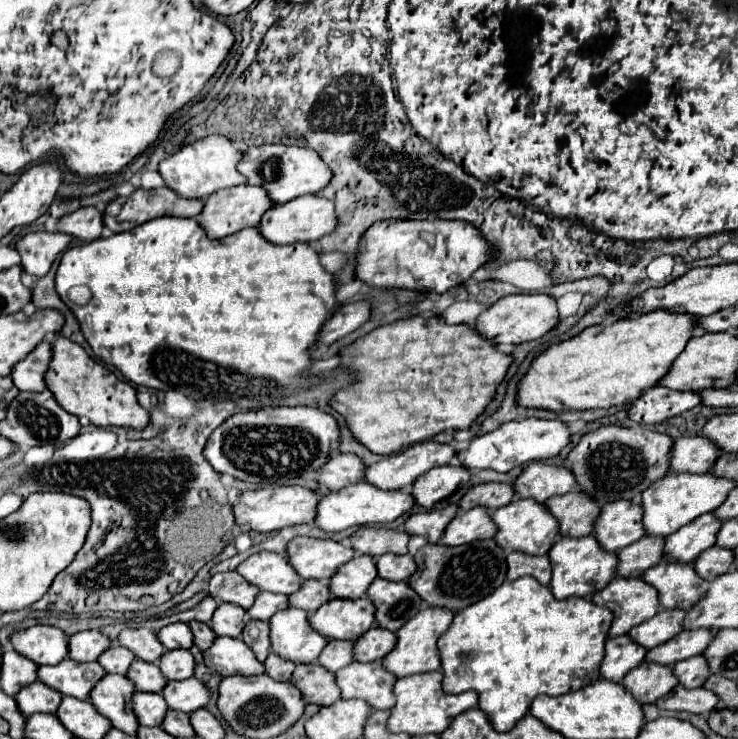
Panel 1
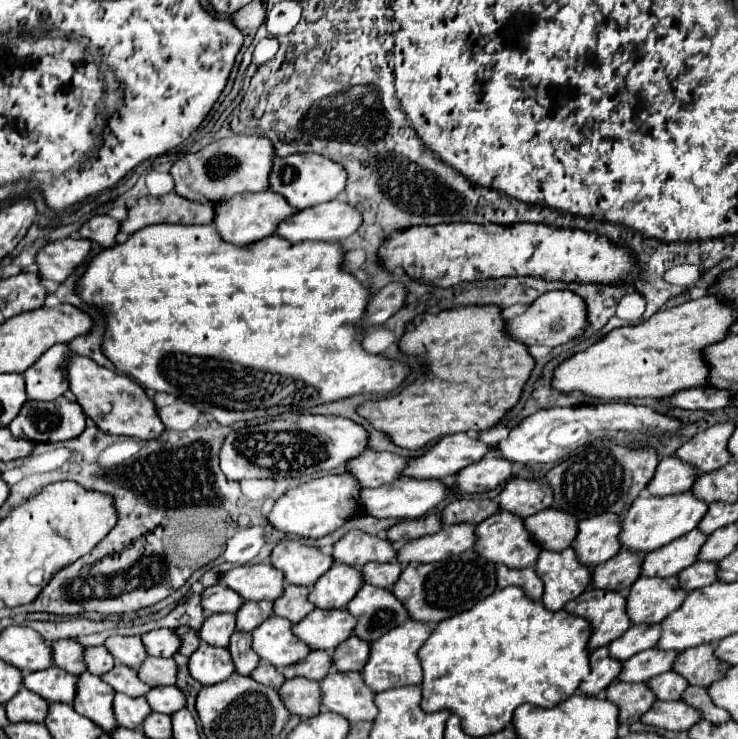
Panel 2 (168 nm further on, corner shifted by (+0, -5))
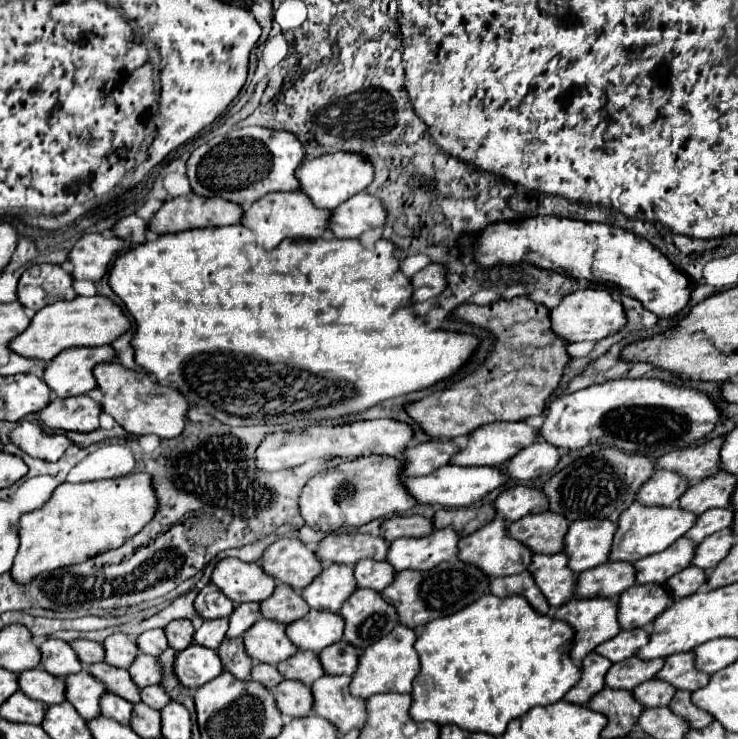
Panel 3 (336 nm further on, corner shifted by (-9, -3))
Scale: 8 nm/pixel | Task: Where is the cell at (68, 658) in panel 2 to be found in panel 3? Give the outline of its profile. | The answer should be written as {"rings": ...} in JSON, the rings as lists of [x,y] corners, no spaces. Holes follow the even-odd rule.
{"rings":[[[48,637],[40,645],[40,653],[42,653],[40,663],[42,663],[44,671],[48,671],[50,675],[54,675],[58,679],[62,679],[70,673],[80,673],[82,671],[82,663],[74,655],[72,647],[62,639]]]}

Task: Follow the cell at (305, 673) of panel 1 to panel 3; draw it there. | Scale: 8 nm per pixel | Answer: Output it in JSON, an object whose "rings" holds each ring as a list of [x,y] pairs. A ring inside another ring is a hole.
{"rings":[[[280,681],[274,689],[274,703],[284,717],[302,717],[310,713],[310,689],[304,683]]]}

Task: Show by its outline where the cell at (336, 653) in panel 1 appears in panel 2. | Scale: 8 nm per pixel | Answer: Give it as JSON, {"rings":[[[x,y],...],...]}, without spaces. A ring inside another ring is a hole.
{"rings":[[[311,651],[309,657],[305,657],[295,665],[285,667],[283,673],[287,679],[293,679],[297,675],[297,677],[321,681],[321,677],[327,677],[331,667],[333,667],[333,657],[329,655],[329,651]]]}

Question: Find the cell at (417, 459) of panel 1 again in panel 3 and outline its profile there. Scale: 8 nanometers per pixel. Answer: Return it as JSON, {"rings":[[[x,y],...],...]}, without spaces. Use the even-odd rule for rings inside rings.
{"rings":[[[498,421],[470,433],[468,445],[450,461],[458,465],[502,465],[538,439],[538,429],[526,421]]]}

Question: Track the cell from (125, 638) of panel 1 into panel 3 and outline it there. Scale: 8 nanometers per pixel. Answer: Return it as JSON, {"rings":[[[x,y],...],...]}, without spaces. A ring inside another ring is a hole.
{"rings":[[[114,633],[114,635],[106,637],[102,645],[106,651],[104,661],[108,661],[108,665],[112,665],[112,667],[126,669],[134,661],[134,657],[140,653],[136,643],[124,633]]]}

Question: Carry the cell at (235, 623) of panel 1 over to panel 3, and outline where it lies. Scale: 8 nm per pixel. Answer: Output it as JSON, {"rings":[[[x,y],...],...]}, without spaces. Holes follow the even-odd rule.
{"rings":[[[214,619],[214,621],[204,621],[202,627],[194,633],[194,643],[202,647],[216,649],[218,643],[226,637],[226,623],[228,619]]]}

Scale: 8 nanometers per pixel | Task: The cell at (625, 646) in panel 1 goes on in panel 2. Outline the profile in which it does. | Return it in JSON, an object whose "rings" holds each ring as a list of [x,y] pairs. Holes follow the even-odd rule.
{"rings":[[[599,647],[595,651],[591,651],[591,673],[589,677],[581,683],[581,693],[585,695],[601,695],[601,691],[607,689],[607,685],[611,681],[615,681],[623,669],[623,663],[613,659],[609,655],[607,647]]]}

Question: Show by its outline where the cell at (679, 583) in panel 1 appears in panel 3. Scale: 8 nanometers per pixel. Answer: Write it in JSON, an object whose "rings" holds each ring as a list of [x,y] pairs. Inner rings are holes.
{"rings":[[[632,585],[618,597],[618,625],[624,631],[644,627],[670,605],[672,597],[664,585]]]}

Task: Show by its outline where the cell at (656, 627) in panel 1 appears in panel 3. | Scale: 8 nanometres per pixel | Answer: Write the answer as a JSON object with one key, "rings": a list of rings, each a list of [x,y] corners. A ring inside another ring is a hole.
{"rings":[[[644,627],[634,629],[634,631],[620,631],[610,641],[598,645],[598,649],[594,653],[600,653],[602,657],[610,659],[612,663],[624,661],[624,659],[632,657],[634,651],[638,651],[638,647],[646,645],[646,639],[650,639],[650,631]]]}

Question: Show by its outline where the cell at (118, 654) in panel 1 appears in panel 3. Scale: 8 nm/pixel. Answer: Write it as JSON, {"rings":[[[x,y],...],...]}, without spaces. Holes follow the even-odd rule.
{"rings":[[[76,639],[76,641],[70,641],[70,647],[76,651],[76,655],[78,655],[78,659],[82,661],[82,665],[90,665],[90,663],[104,661],[102,645],[100,645],[100,643],[96,643],[96,641]]]}

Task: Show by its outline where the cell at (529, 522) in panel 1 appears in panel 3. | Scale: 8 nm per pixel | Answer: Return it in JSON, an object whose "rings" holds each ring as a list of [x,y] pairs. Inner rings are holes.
{"rings":[[[496,517],[490,525],[478,529],[476,533],[468,535],[468,537],[462,537],[458,541],[458,559],[462,563],[468,563],[476,569],[480,569],[486,577],[504,577],[504,575],[514,575],[518,571],[526,571],[526,567],[530,565],[530,559],[532,559],[532,551],[518,543],[516,539],[510,539],[506,535],[506,523],[504,519]]]}

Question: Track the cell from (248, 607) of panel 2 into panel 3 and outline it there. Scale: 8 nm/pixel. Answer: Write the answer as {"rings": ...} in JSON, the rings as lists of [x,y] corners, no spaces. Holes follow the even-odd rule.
{"rings":[[[240,603],[234,607],[234,613],[230,615],[230,627],[226,631],[226,637],[242,637],[242,631],[246,627],[254,625],[260,619],[258,615],[258,603]]]}

